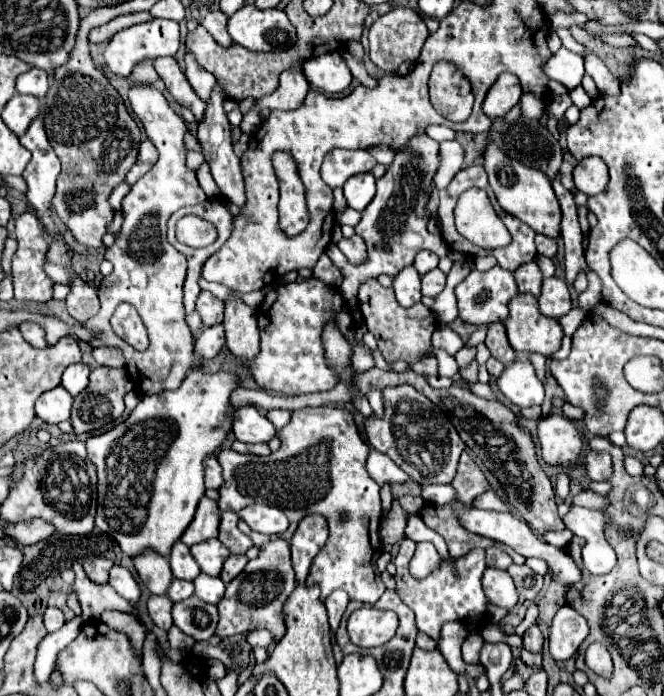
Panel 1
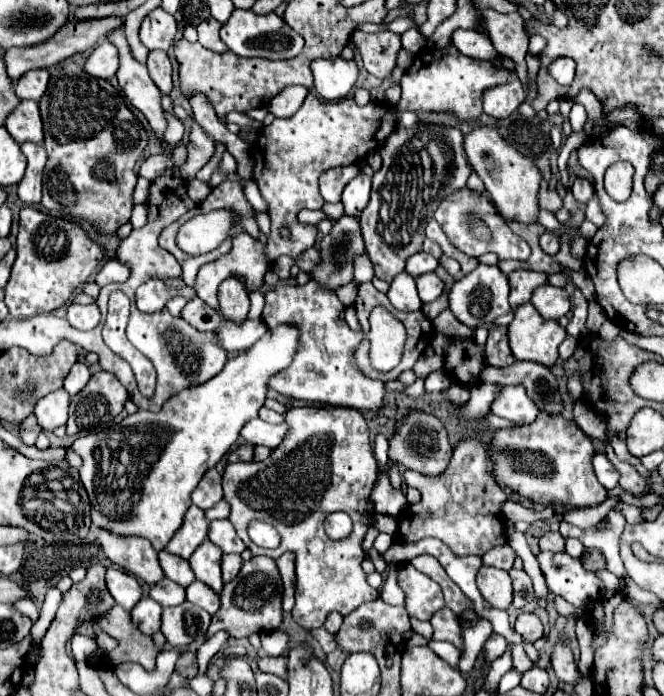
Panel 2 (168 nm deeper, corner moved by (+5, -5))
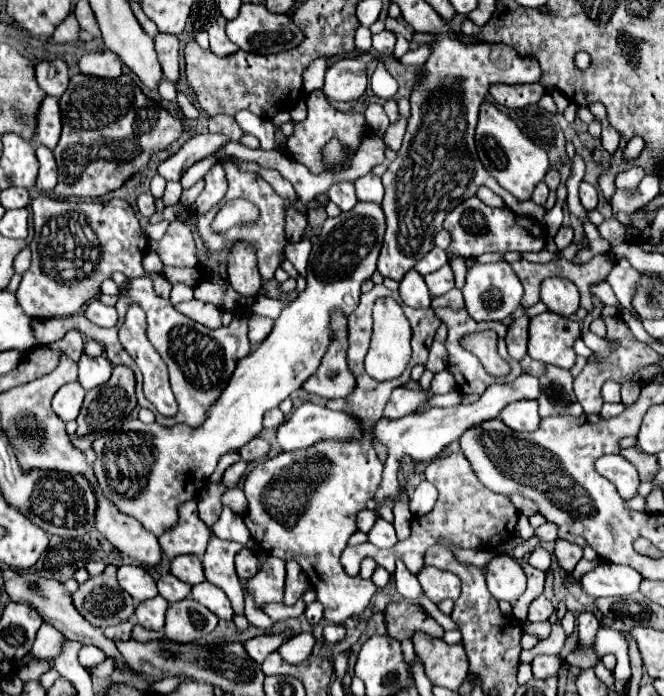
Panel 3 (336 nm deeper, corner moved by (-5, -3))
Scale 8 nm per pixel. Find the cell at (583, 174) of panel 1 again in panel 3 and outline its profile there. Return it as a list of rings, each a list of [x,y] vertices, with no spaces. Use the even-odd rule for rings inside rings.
[[[586,181],[580,185],[580,201],[582,201],[584,209],[588,209],[588,211],[592,211],[598,205],[596,189],[590,183],[586,183]]]

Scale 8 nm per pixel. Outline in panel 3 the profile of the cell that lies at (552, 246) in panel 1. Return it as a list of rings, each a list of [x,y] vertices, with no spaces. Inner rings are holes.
[[[560,227],[560,231],[558,231],[556,237],[554,237],[558,249],[568,247],[568,245],[572,243],[572,239],[574,239],[574,229],[572,229],[572,227]]]

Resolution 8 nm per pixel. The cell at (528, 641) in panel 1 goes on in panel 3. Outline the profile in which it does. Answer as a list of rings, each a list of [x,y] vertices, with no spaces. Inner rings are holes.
[[[540,595],[536,601],[532,601],[532,605],[530,605],[530,609],[528,609],[528,621],[530,621],[530,623],[548,621],[552,613],[554,613],[552,603],[550,603],[544,595]]]

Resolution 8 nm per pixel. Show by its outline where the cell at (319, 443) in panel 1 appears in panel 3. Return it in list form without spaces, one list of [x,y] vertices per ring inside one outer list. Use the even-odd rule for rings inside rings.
[[[374,285],[372,291],[360,295],[358,309],[348,317],[348,365],[356,377],[356,391],[352,397],[326,401],[328,409],[346,411],[360,421],[364,427],[362,439],[318,441],[306,449],[280,453],[272,459],[260,461],[244,481],[244,493],[248,499],[244,523],[250,529],[254,541],[268,555],[284,561],[294,559],[302,567],[316,591],[316,601],[324,605],[324,619],[330,623],[344,623],[346,619],[360,615],[370,605],[372,595],[378,591],[372,579],[348,575],[340,565],[340,555],[348,545],[348,539],[356,533],[356,515],[374,497],[384,469],[374,451],[372,427],[382,417],[382,409],[390,397],[390,391],[410,381],[412,367],[426,365],[434,333],[440,325],[440,319],[432,309],[410,309],[402,305],[408,321],[412,323],[412,359],[402,377],[392,381],[376,381],[366,373],[364,357],[372,337],[372,307],[378,297],[394,297],[398,303],[402,303],[400,295],[386,289],[384,285]]]

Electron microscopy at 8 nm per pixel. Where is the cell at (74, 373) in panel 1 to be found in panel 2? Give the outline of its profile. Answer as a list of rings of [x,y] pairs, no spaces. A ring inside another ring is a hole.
[[[74,363],[74,367],[70,369],[66,381],[64,381],[64,389],[70,393],[70,395],[76,395],[78,391],[82,391],[86,387],[86,383],[90,381],[92,373],[90,373],[90,367],[84,365],[84,363]]]

